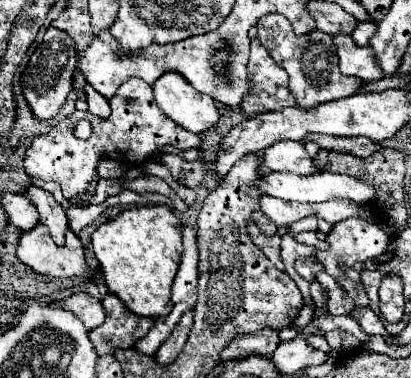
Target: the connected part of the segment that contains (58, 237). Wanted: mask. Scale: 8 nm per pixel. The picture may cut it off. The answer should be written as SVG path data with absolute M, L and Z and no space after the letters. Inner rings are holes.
M31 186L25 192L25 196L33 198L33 204L37 206L41 222L47 224L47 228L51 230L55 244L63 246L65 244L65 232L69 230L69 222L67 222L67 216L65 216L65 210L61 208L61 204L55 202L55 198L49 192L45 192L43 188L37 188L37 186Z

